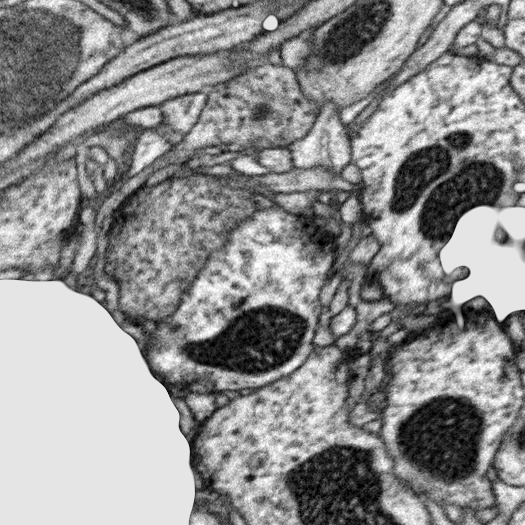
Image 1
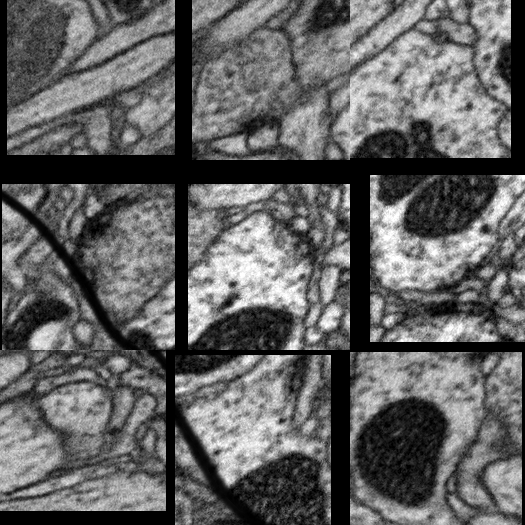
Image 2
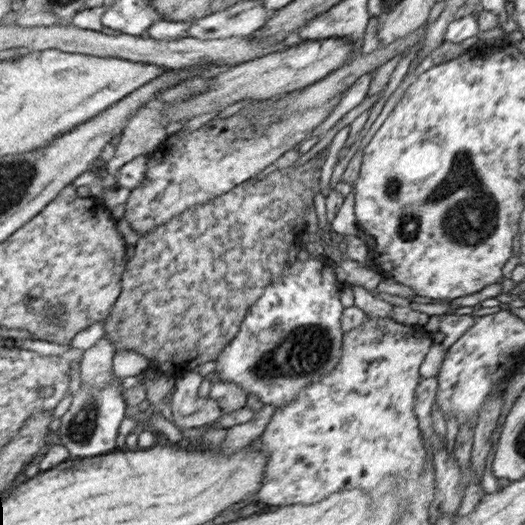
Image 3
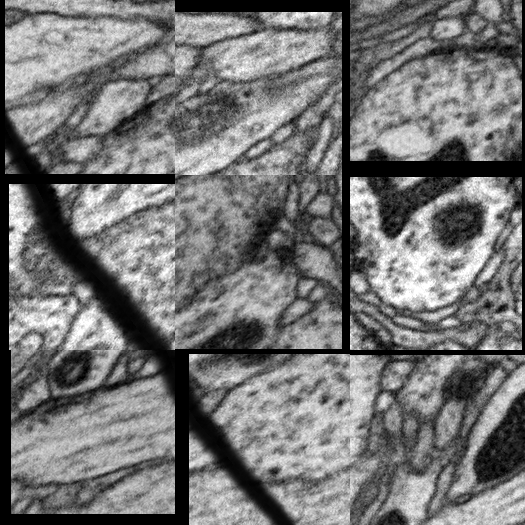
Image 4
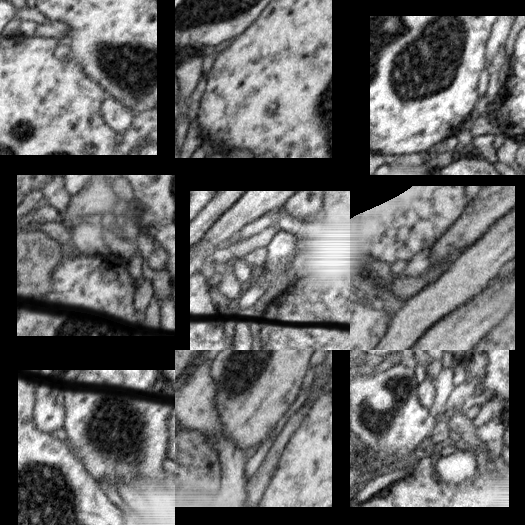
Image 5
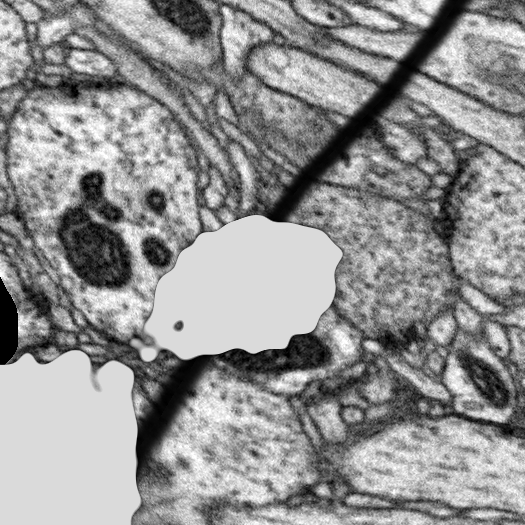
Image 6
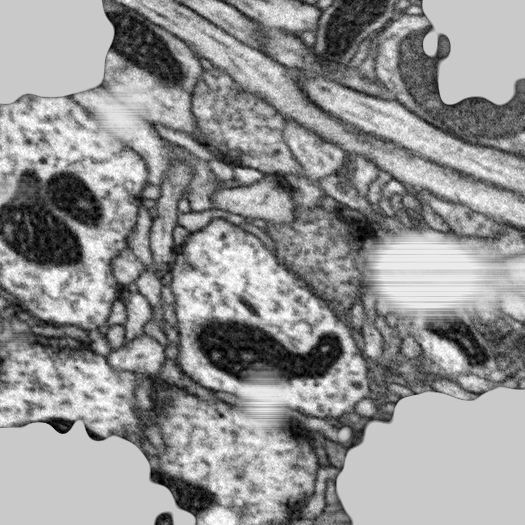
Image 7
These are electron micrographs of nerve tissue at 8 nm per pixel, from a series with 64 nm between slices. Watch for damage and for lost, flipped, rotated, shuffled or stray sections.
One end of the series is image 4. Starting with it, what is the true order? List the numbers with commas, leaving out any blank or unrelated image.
4, 3, 6, 5, 1, 2, 7

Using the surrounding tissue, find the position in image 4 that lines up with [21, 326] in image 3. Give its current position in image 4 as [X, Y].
[18, 269]

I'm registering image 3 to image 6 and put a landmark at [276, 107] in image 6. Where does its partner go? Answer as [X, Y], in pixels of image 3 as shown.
[293, 106]

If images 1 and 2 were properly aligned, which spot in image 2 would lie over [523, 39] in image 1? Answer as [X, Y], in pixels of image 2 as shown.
[488, 16]

